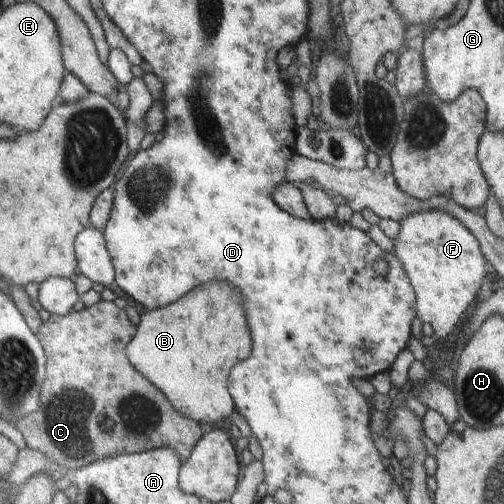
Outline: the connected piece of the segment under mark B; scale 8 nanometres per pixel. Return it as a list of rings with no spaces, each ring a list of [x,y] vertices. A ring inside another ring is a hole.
[[[207,282],[193,288],[193,292],[186,292],[185,298],[176,303],[154,311],[146,310],[135,338],[128,344],[128,357],[143,376],[149,376],[149,380],[153,380],[153,384],[169,396],[168,399],[181,414],[208,428],[235,410],[227,389],[228,372],[249,356],[251,347],[247,318],[243,316],[239,294],[229,288],[227,282]]]

